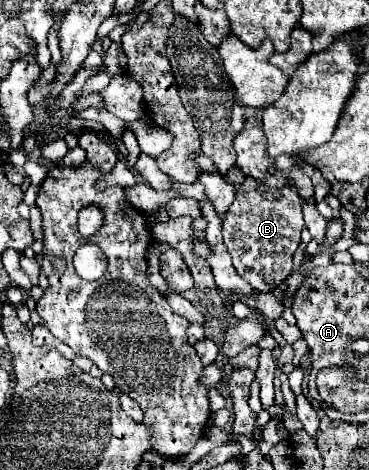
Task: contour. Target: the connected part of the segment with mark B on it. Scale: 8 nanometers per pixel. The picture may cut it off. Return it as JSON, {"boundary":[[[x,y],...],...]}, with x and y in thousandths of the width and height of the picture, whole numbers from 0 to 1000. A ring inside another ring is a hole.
{"boundary":[[[667,379],[645,396],[640,426],[607,460],[602,502],[640,579],[694,621],[743,621],[791,579],[791,540],[813,519],[818,485],[818,426],[797,396],[732,400],[688,379]]]}

